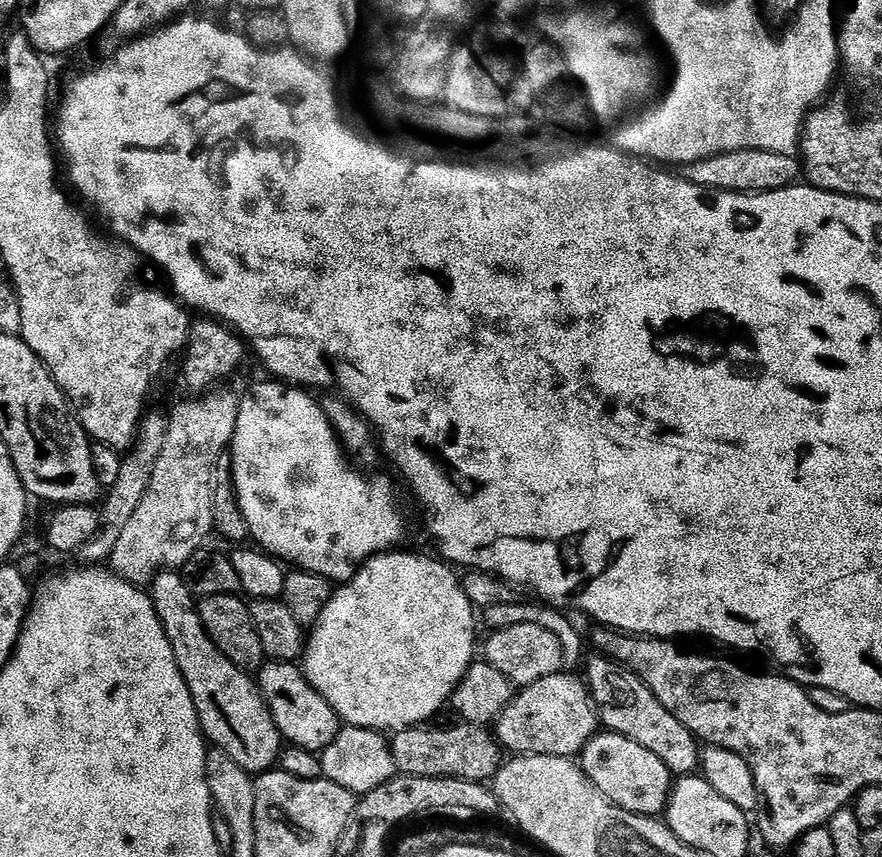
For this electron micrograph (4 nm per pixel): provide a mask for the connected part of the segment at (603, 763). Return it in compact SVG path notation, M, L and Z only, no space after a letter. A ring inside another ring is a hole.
M601 731L593 736L578 757L578 763L589 780L614 806L639 816L659 817L667 809L668 796L672 793L674 777L672 771L646 746L630 742L617 732Z

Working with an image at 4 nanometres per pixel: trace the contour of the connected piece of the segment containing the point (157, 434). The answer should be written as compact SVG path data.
M152 414L145 415L136 439L127 453L126 462L122 466L122 474L118 474L118 482L114 482L114 486L107 493L108 501L106 501L107 496L103 501L105 504L104 508L102 507L100 529L96 531L94 538L90 538L90 542L86 542L86 546L82 546L79 550L79 559L84 559L81 561L85 565L100 566L111 561L114 546L118 542L118 538L122 538L122 530L126 530L126 522L130 522L130 517L134 514L134 510L138 510L138 506L150 486L152 467L158 454L162 454L162 446L167 437L168 420L165 417L152 416Z

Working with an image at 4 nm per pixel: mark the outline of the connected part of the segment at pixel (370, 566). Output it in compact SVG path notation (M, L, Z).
M404 551L384 552L380 556L372 557L365 564L361 564L356 569L352 580L341 583L333 591L322 610L322 614L316 620L316 623L311 625L306 636L302 671L304 677L308 679L308 685L314 690L318 690L318 694L322 694L322 698L326 698L326 702L330 702L330 706L340 715L340 719L345 725L353 728L375 728L377 730L392 728L391 730L399 730L427 725L431 721L428 719L431 716L438 715L451 701L452 695L456 693L456 688L462 682L462 678L468 673L468 668L474 663L475 656L472 655L475 652L477 655L478 652L478 640L476 644L478 612L477 609L472 607L470 598L464 592L461 577L459 575L456 577L455 574L457 575L457 573L443 559L435 558L436 560L431 560L428 556L415 556L412 552Z

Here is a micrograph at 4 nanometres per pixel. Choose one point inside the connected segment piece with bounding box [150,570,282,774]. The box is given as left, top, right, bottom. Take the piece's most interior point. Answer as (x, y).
(232, 711)

